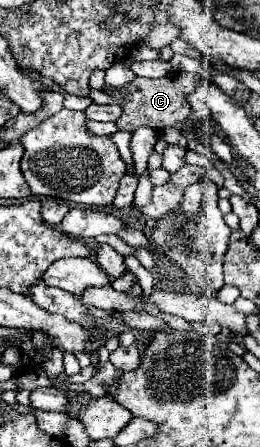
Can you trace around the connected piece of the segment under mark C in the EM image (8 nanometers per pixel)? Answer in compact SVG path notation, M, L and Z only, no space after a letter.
M179 72L173 76L165 76L165 78L135 78L127 88L123 88L121 94L121 108L123 114L117 120L117 126L120 131L135 132L139 126L147 126L153 130L163 130L167 126L175 126L181 130L183 122L189 118L189 104L185 100L185 92L193 90L193 84L197 84L197 80L201 80L201 76L197 74L187 74L187 72Z

